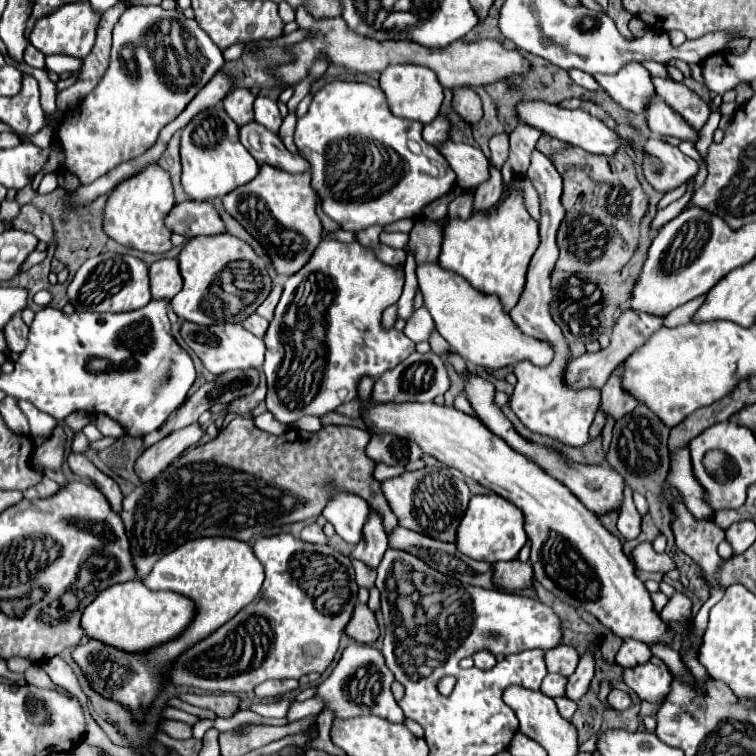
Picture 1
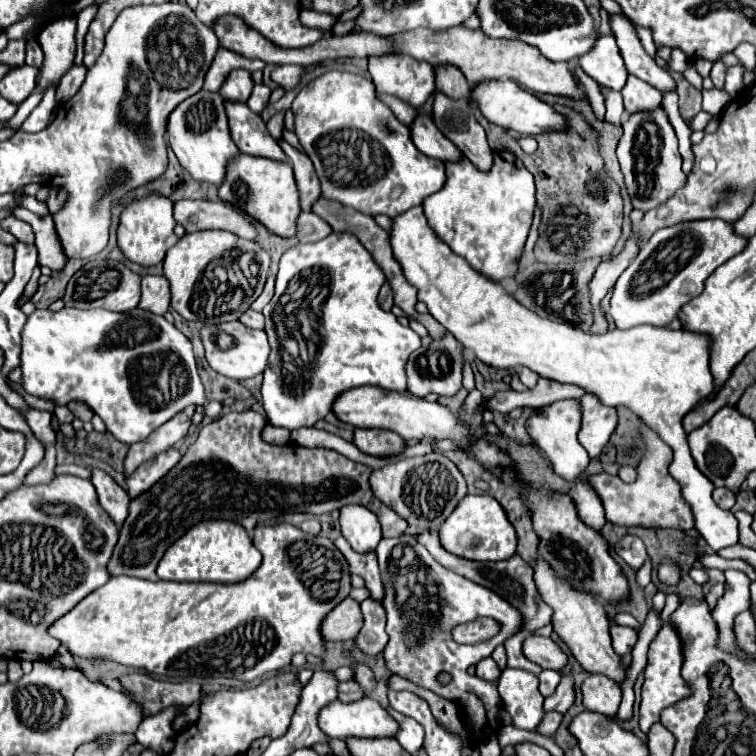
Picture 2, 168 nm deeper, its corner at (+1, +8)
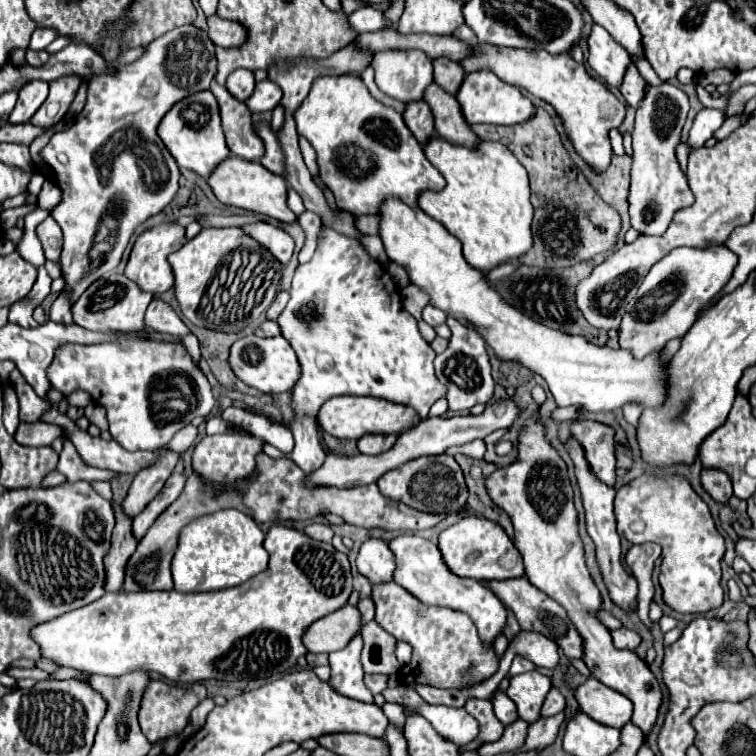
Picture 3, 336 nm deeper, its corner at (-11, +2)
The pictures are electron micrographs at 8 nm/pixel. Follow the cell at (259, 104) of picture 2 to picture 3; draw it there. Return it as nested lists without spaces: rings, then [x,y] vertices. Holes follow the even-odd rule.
[[[264,80],[256,84],[254,94],[246,100],[246,106],[254,114],[268,112],[268,110],[274,110],[276,104],[280,104],[280,98],[282,98],[282,90],[272,80]]]

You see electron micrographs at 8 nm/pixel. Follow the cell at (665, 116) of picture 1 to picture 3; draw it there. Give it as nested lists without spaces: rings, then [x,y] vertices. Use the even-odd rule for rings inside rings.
[[[630,64],[628,72],[626,72],[626,76],[624,76],[624,84],[622,84],[622,88],[620,88],[620,92],[622,92],[624,100],[628,102],[628,106],[632,106],[632,108],[640,106],[640,100],[644,98],[644,90],[646,90],[646,88],[648,88],[648,84],[646,84],[646,80],[640,76],[638,68],[636,68],[634,64]]]

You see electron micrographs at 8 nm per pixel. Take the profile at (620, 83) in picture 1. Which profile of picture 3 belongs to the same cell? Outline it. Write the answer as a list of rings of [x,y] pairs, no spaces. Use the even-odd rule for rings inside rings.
[[[596,24],[592,26],[588,46],[590,46],[590,56],[586,60],[588,66],[608,86],[620,88],[624,70],[628,70],[628,66],[632,64],[628,52],[608,34],[608,30],[604,30],[602,26],[596,26]]]

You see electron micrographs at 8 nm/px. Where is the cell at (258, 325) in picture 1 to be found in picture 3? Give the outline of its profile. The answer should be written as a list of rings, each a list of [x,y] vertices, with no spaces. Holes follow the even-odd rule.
[[[264,320],[264,322],[256,328],[256,334],[258,334],[258,336],[264,336],[264,338],[268,338],[268,336],[278,336],[278,334],[280,334],[280,328],[278,328],[278,324],[276,324],[274,320]]]

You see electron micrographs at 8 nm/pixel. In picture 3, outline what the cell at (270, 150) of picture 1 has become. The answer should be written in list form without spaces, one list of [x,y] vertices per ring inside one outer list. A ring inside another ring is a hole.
[[[212,82],[210,90],[216,94],[222,114],[222,128],[226,134],[226,142],[232,154],[258,162],[264,156],[264,140],[256,134],[252,112],[244,102],[236,102],[232,94],[228,94],[226,86]]]

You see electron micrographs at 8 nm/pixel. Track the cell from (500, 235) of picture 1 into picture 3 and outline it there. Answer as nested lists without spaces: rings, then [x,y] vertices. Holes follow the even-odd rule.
[[[432,138],[424,146],[424,152],[446,178],[446,188],[442,192],[426,190],[420,194],[418,204],[462,242],[462,252],[470,266],[488,272],[508,260],[520,258],[532,248],[534,206],[530,202],[528,172],[504,144],[482,142],[478,150],[470,150],[442,138]]]

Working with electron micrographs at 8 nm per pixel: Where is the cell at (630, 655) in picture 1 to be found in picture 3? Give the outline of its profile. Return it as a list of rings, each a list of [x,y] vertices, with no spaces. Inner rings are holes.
[[[628,628],[614,630],[612,638],[614,638],[616,648],[626,648],[626,650],[636,650],[640,646],[640,642],[642,642],[640,634],[634,632],[634,630],[628,630]]]

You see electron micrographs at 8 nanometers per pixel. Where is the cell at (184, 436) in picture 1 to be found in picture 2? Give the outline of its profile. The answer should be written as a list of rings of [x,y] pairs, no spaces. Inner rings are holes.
[[[172,448],[164,454],[160,454],[156,460],[152,460],[152,464],[142,464],[126,482],[130,498],[134,500],[140,494],[148,492],[160,478],[164,478],[180,462],[180,458],[182,458],[180,452]]]

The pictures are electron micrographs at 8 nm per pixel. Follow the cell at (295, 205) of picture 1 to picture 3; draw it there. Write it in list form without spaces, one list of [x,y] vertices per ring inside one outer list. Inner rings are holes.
[[[230,156],[214,170],[214,174],[208,178],[208,184],[212,186],[216,198],[222,204],[236,206],[242,210],[250,210],[256,214],[264,214],[264,216],[270,216],[270,218],[280,220],[284,224],[292,224],[298,220],[298,216],[288,208],[288,202],[286,202],[288,200],[286,178],[272,174],[260,162],[250,162],[250,160],[244,160],[238,156]]]

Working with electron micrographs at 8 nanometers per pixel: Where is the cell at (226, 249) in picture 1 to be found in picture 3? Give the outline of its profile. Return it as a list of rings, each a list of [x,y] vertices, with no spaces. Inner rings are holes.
[[[202,228],[200,234],[192,240],[188,240],[178,252],[170,254],[168,262],[174,270],[174,290],[176,290],[176,298],[180,302],[180,310],[182,314],[196,326],[204,326],[204,328],[212,328],[214,330],[214,324],[208,320],[208,318],[200,318],[198,316],[198,306],[200,306],[200,300],[208,288],[208,282],[212,282],[212,278],[216,276],[216,270],[220,266],[220,262],[230,254],[234,252],[236,248],[240,248],[240,242],[242,242],[242,230],[240,228]]]

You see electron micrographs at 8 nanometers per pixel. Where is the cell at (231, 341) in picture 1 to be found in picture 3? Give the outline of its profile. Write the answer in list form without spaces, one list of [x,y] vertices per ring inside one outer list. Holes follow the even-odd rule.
[[[256,334],[240,338],[236,344],[232,344],[230,358],[228,358],[232,372],[248,386],[266,392],[266,394],[276,394],[276,392],[288,392],[296,384],[296,378],[300,376],[300,366],[296,360],[296,354],[292,346],[282,338],[260,338]]]

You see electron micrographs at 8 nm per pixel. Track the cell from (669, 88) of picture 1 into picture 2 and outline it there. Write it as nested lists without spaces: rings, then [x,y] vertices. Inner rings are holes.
[[[610,14],[610,28],[616,38],[620,56],[630,74],[646,80],[658,90],[674,90],[676,84],[666,68],[656,66],[656,62],[646,54],[632,22],[624,14]]]

